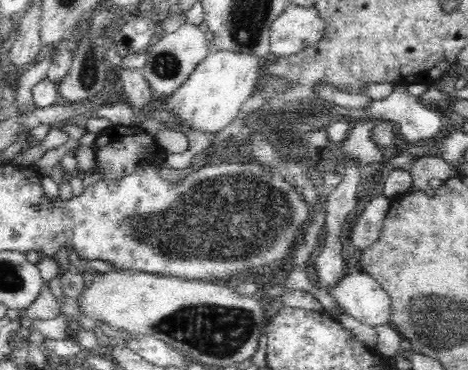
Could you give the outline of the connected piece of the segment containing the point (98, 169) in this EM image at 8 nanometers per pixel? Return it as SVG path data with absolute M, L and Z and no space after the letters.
M111 125L101 134L98 134L94 144L94 154L96 155L96 164L93 171L95 173L103 173L104 179L107 181L119 181L127 175L131 175L137 167L137 163L150 159L165 159L166 155L159 144L155 142L154 136L151 136L141 126L113 126Z

